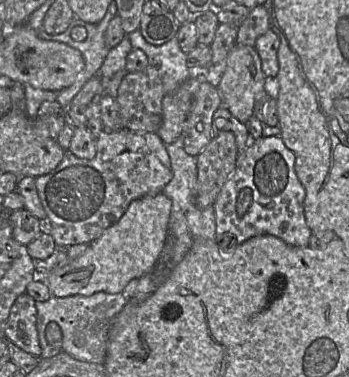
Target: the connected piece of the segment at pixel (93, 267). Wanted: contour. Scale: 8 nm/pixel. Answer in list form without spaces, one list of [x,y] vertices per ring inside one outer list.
[[[162,192],[133,200],[116,224],[89,243],[85,252],[66,266],[42,268],[37,262],[37,278],[55,297],[122,292],[133,280],[150,272],[159,260],[168,237],[171,207],[171,200]]]

